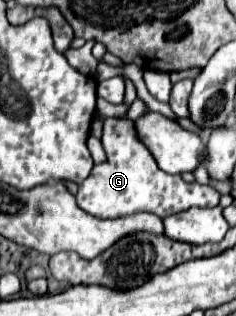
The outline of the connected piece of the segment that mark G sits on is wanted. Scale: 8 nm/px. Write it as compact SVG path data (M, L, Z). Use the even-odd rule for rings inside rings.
M105 118L101 140L107 160L93 166L89 178L79 186L77 192L77 206L87 214L95 218L119 218L137 212L153 212L159 218L165 218L193 206L213 208L219 204L219 192L211 186L185 182L181 176L165 174L157 166L151 152L135 136L135 126L131 120Z

